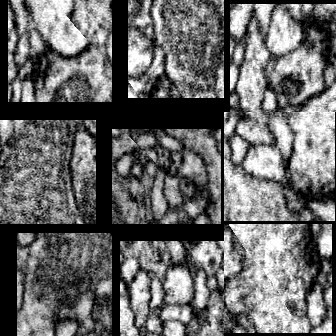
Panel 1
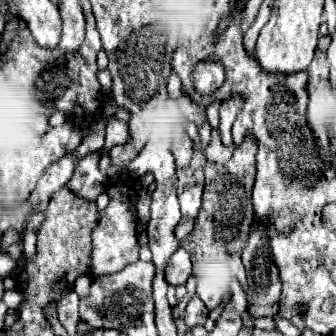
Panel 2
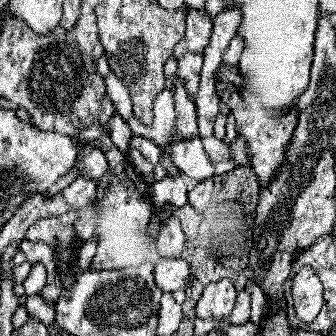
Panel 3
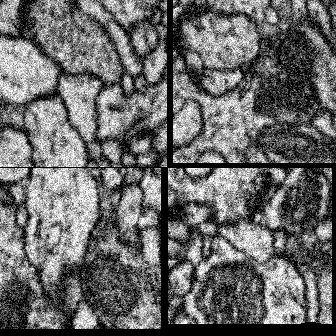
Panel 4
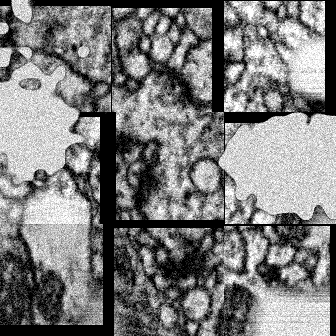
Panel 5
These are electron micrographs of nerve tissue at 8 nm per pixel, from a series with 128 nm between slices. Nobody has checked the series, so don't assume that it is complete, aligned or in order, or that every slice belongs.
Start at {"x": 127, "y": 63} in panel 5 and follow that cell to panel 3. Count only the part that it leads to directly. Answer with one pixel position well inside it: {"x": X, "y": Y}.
{"x": 160, "y": 133}

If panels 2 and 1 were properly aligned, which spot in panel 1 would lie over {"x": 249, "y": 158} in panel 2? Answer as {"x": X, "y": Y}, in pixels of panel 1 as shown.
{"x": 80, "y": 176}

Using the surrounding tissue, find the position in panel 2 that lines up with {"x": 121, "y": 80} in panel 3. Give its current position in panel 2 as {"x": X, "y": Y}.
{"x": 121, "y": 80}

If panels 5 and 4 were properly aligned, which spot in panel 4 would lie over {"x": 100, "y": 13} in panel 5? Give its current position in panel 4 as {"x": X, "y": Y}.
{"x": 100, "y": 7}

